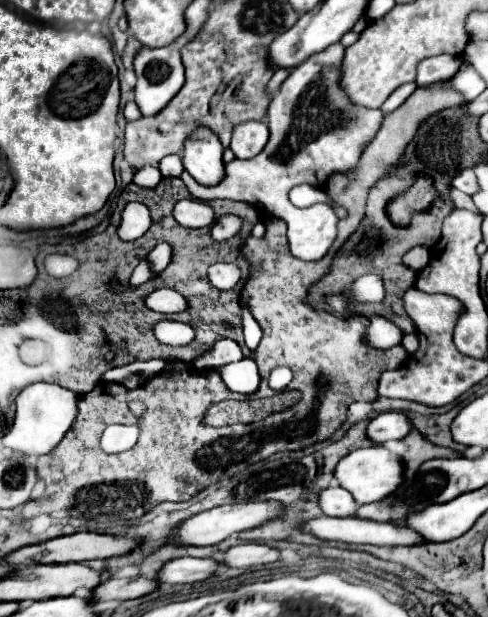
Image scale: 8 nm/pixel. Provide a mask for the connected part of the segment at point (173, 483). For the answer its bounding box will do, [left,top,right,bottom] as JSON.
[22,86,464,522]

